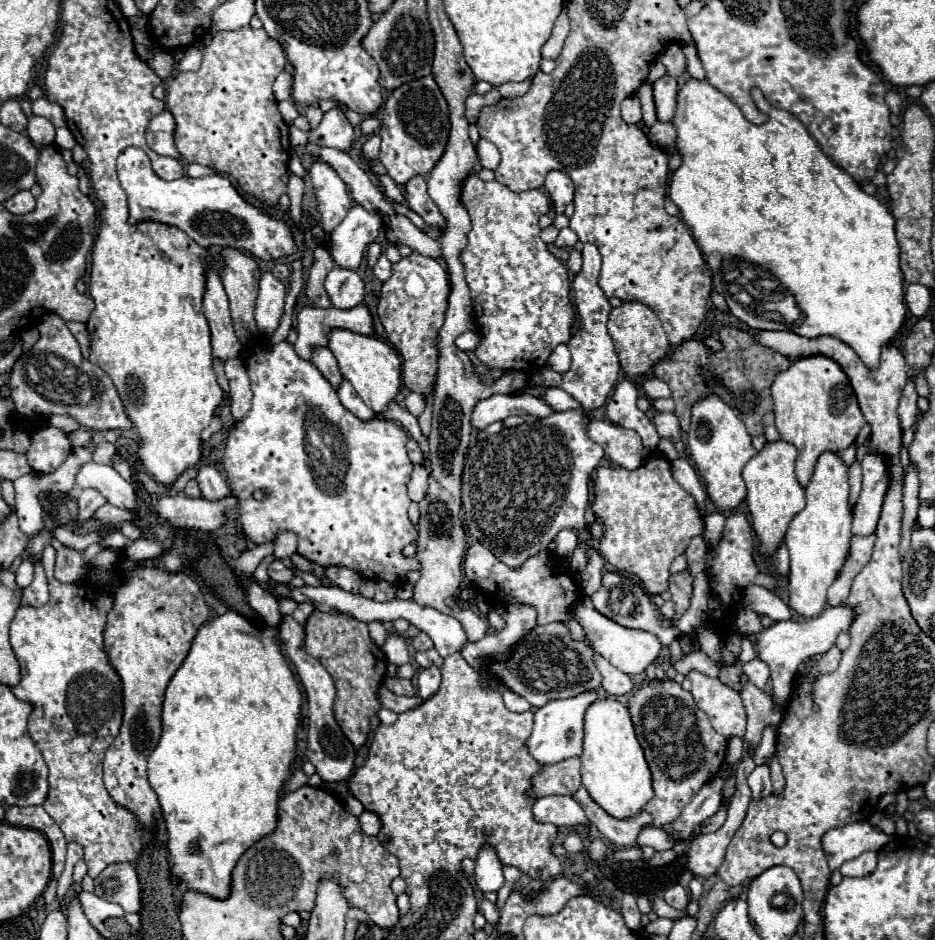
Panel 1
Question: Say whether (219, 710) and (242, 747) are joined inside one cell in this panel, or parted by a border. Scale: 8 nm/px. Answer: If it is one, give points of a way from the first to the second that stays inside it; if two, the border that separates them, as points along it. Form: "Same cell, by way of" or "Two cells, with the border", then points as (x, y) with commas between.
Same cell, by way of (226, 730)

